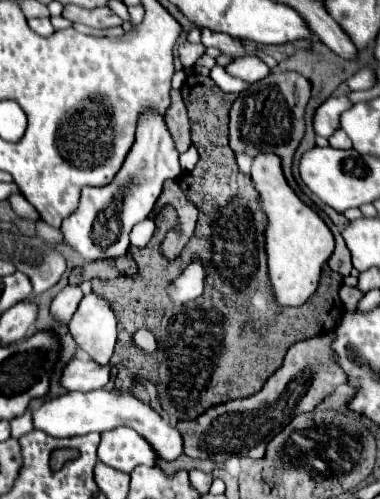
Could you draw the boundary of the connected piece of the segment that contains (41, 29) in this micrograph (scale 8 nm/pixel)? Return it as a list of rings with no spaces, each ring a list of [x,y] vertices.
[[[42,18],[42,20],[28,20],[28,26],[40,34],[40,36],[50,36],[54,32],[54,26],[50,24],[50,18]]]

